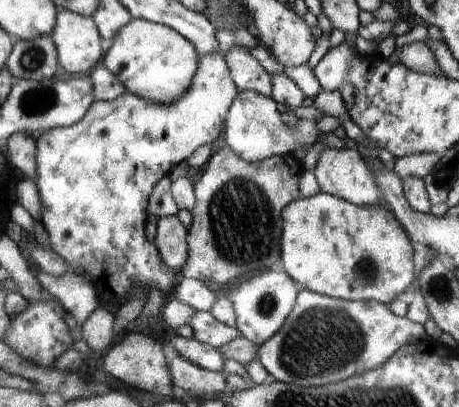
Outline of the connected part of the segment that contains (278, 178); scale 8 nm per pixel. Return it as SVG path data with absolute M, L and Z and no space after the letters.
M225 146L219 150L213 156L210 156L209 160L205 164L205 172L203 176L199 178L199 182L195 184L194 196L196 197L196 204L193 208L192 214L192 226L188 230L189 236L187 236L187 246L189 246L189 256L187 256L187 262L185 262L183 268L179 272L179 277L196 279L202 282L215 282L215 284L223 284L226 287L238 282L239 280L247 279L253 274L265 272L269 270L277 260L279 264L275 266L278 269L281 265L281 238L282 238L282 219L281 212L285 206L288 206L296 199L300 199L299 193L299 178L304 170L301 165L299 154L288 153L285 155L276 155L262 162L249 163L235 155L235 152L231 150L229 146Z

